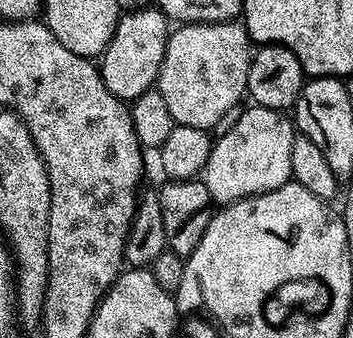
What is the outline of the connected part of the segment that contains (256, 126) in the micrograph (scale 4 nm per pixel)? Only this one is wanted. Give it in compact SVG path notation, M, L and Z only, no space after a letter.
M248 105L225 136L215 138L211 155L201 172L212 203L230 204L242 198L268 194L292 181L293 140L297 133L286 113L264 106Z

